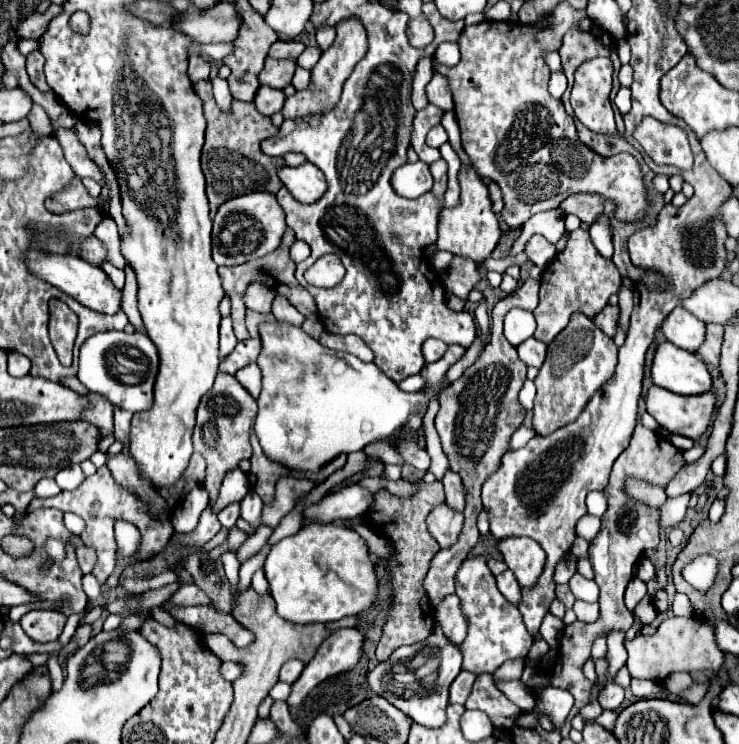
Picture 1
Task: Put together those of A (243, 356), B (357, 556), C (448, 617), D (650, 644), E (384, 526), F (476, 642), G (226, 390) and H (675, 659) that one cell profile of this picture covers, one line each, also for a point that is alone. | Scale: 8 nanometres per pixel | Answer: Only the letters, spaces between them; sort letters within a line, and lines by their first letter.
A
B
C
D H
E
F
G

